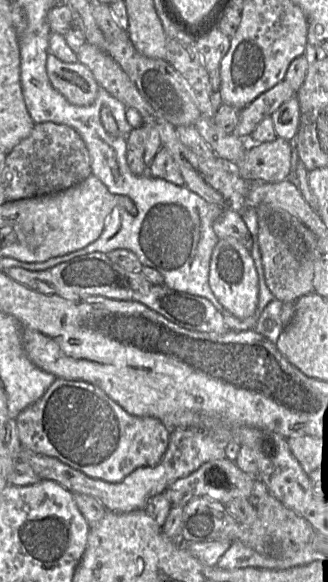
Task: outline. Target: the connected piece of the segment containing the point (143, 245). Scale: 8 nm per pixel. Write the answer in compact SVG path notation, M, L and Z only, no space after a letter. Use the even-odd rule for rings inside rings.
M20 55L20 80L21 84L23 84L27 100L30 99L30 108L27 108L27 110L32 120L35 124L54 122L74 128L80 134L88 149L91 159L92 174L107 187L110 193L129 197L136 208L136 214L131 214L124 206L117 204L111 211L99 238L88 246L74 251L72 259L93 252L108 254L117 249L130 250L138 257L142 266L154 268L162 275L164 279L163 285L171 289L208 299L223 314L225 323L230 330L254 330L263 310L274 299L265 282L259 283L258 306L256 312L251 317L245 319L240 319L228 311L216 298L209 286L211 256L216 243L219 241L219 238L214 232L213 225L224 212L225 208L207 202L199 195L189 190L186 186L175 185L164 179L155 178L148 173L143 175L134 174L127 163L127 136L134 129L128 123L126 118L127 106L103 87L99 87L97 97L92 104L86 106L72 104L64 95L52 86L47 74L46 61L44 61L43 70L42 67L36 67L36 69L38 79L35 79L34 77L35 69L32 71L29 70L28 59L24 59L23 55ZM103 104L111 108L118 124L120 135L114 136L108 133L104 128L100 117L100 111Z

